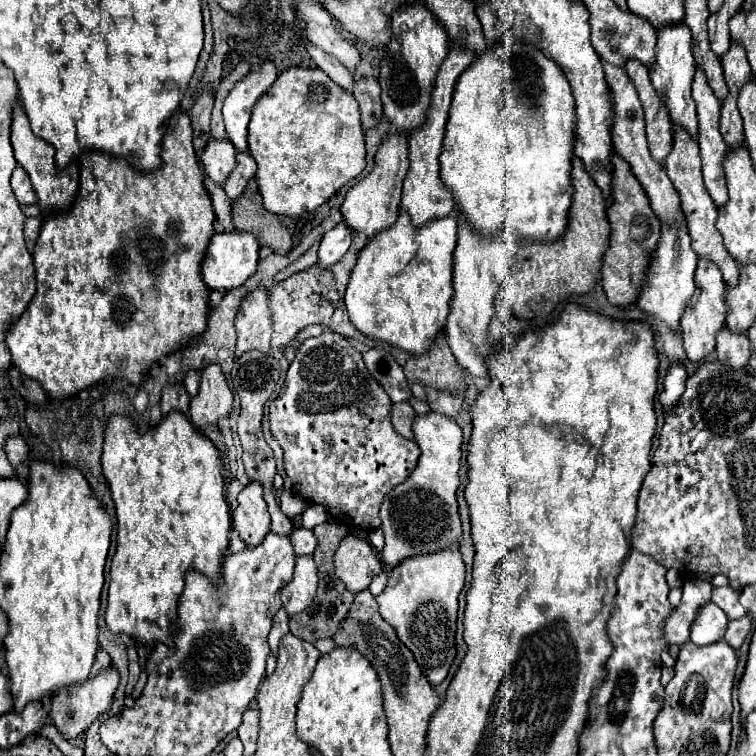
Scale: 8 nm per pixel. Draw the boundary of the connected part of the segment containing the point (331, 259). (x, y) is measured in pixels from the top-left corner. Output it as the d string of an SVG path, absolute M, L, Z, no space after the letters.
M339 224L333 230L329 230L323 236L321 246L319 246L321 268L323 270L333 268L343 258L343 254L349 250L349 246L351 246L351 232L347 232L345 224Z

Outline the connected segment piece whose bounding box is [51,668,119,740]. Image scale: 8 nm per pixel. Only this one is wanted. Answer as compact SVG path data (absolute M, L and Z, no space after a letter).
M113 668L103 670L97 678L87 680L87 684L77 684L75 688L63 688L63 692L55 692L51 700L51 718L57 730L63 734L67 740L75 740L77 736L85 734L87 728L105 712L109 712L113 704L113 694L117 690L119 676Z

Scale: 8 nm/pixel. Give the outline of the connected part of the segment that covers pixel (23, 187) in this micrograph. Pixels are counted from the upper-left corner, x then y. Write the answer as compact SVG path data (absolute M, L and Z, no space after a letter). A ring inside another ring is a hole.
M17 166L13 176L11 176L11 186L13 186L13 192L15 192L15 198L21 206L27 206L27 204L37 204L37 194L31 186L31 180L27 176L27 172Z

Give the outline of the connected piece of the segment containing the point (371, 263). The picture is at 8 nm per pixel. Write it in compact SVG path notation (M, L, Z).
M403 212L397 224L387 228L383 236L375 236L365 250L359 252L359 260L351 272L351 280L345 290L345 306L353 326L367 338L387 342L407 354L419 356L429 352L435 338L445 330L447 316L451 312L453 298L453 252L457 246L457 218L447 216L427 228L411 228L411 222Z

